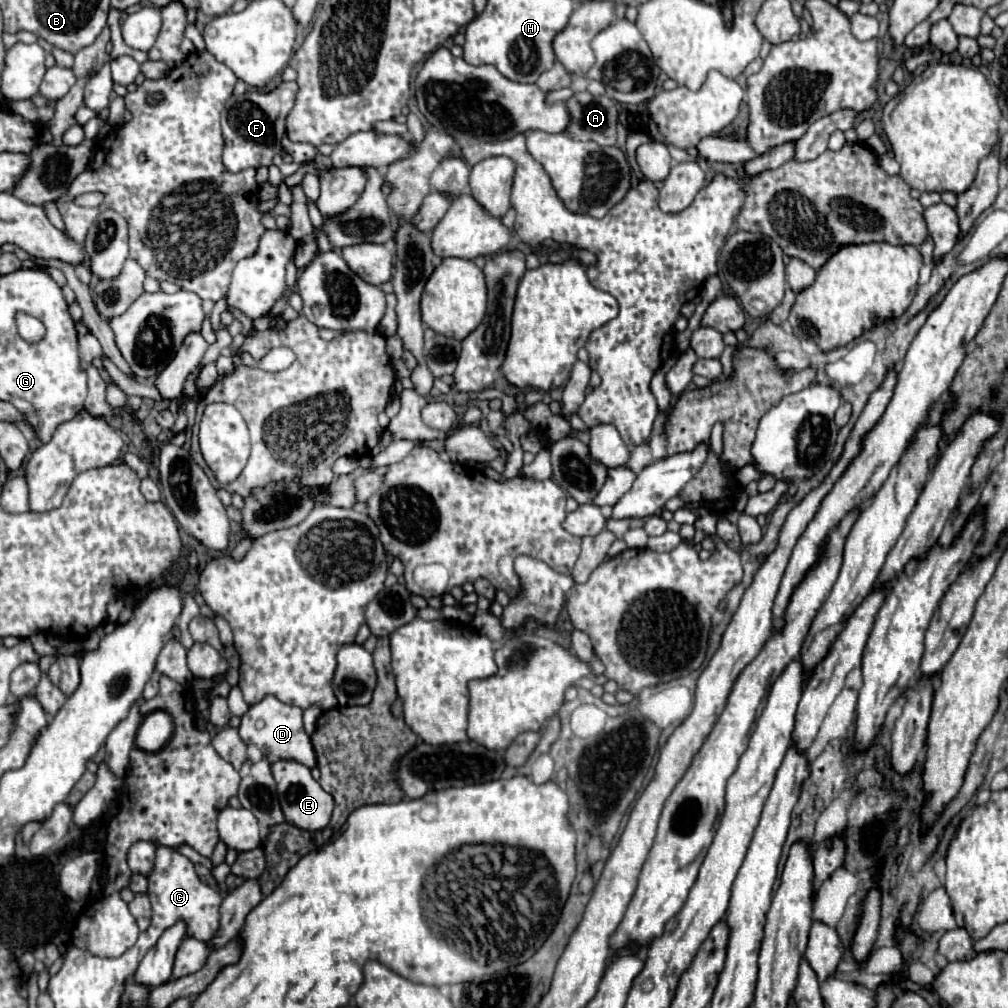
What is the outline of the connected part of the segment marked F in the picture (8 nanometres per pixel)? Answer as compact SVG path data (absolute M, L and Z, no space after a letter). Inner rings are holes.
M283 82L271 92L247 90L243 96L231 96L221 112L223 128L223 164L227 172L241 172L245 168L273 166L281 152L281 138L285 134L285 118L297 98L297 84Z

